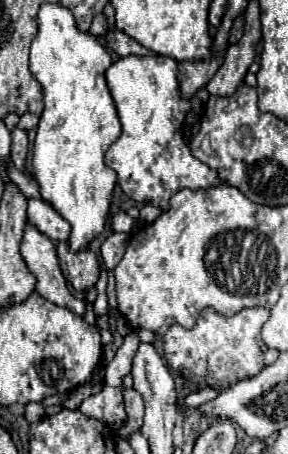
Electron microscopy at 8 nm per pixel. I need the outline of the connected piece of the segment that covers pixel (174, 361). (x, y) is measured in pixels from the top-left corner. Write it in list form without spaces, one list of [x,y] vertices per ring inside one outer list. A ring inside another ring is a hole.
[[[206,307],[192,329],[184,329],[180,325],[168,329],[164,335],[164,357],[168,365],[180,371],[188,383],[194,383],[198,387],[234,385],[240,379],[246,379],[246,375],[256,375],[262,371],[264,349],[260,331],[268,317],[270,311],[264,307],[242,309],[232,317],[220,315],[214,309]]]

